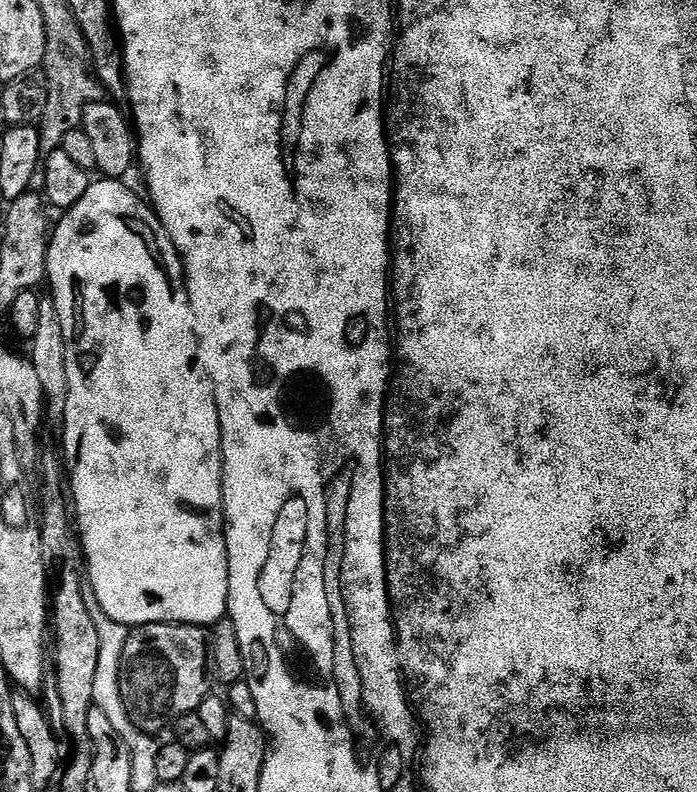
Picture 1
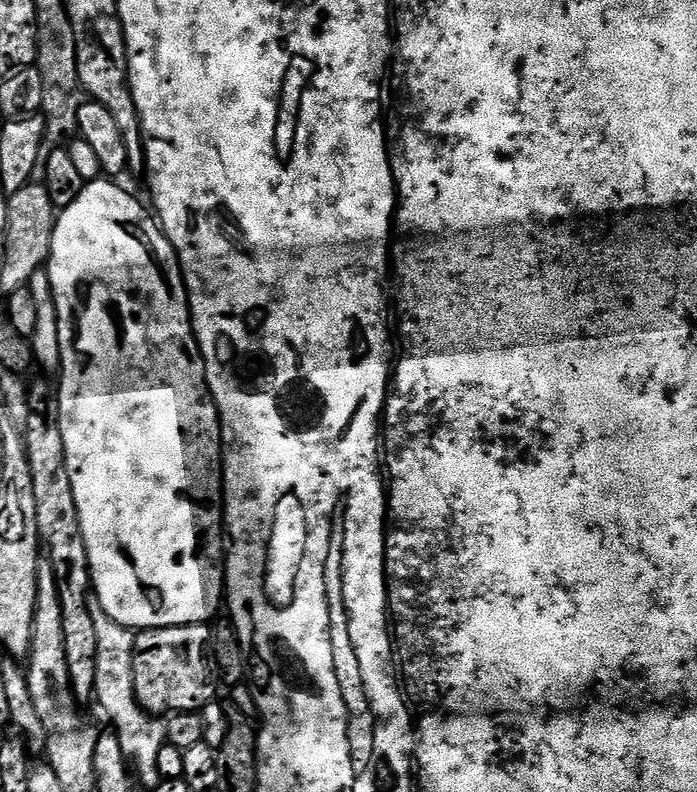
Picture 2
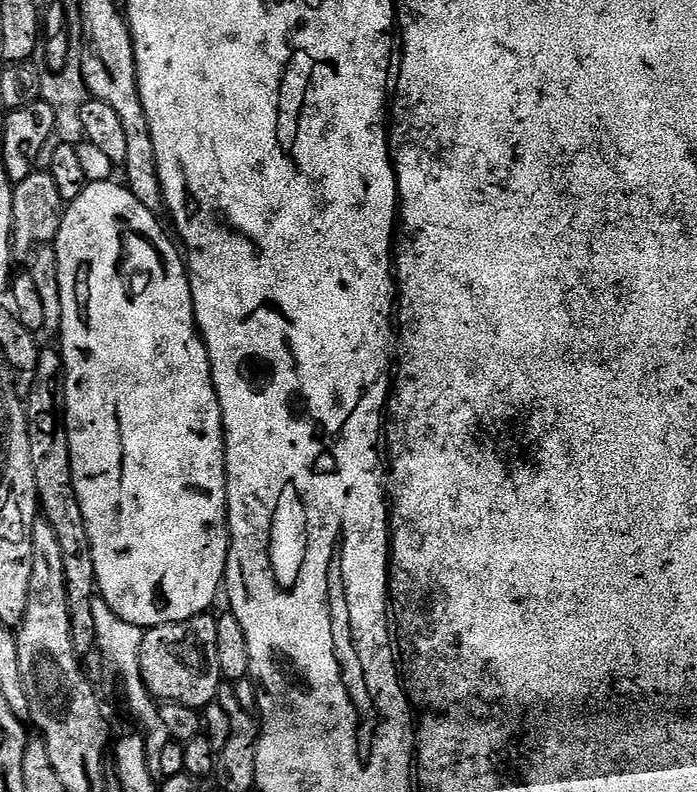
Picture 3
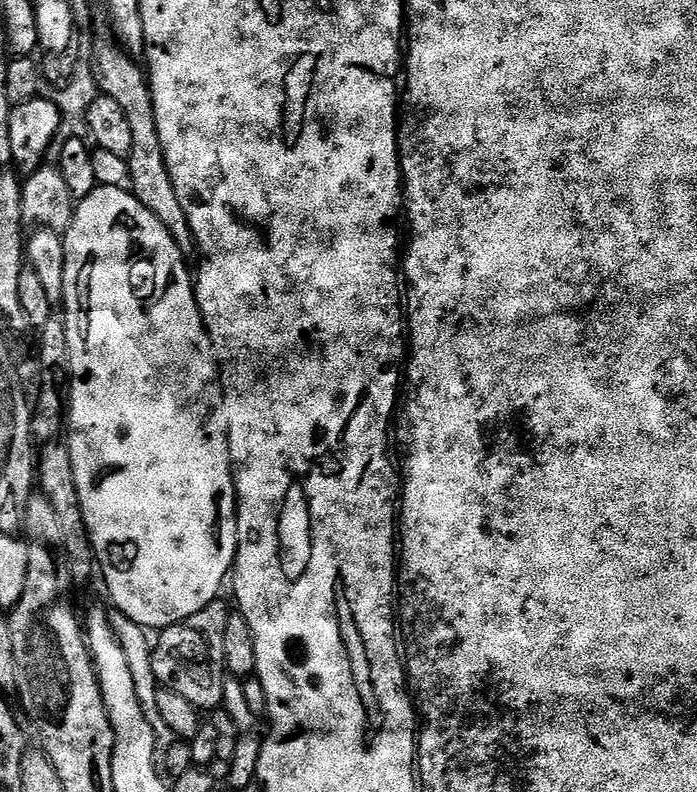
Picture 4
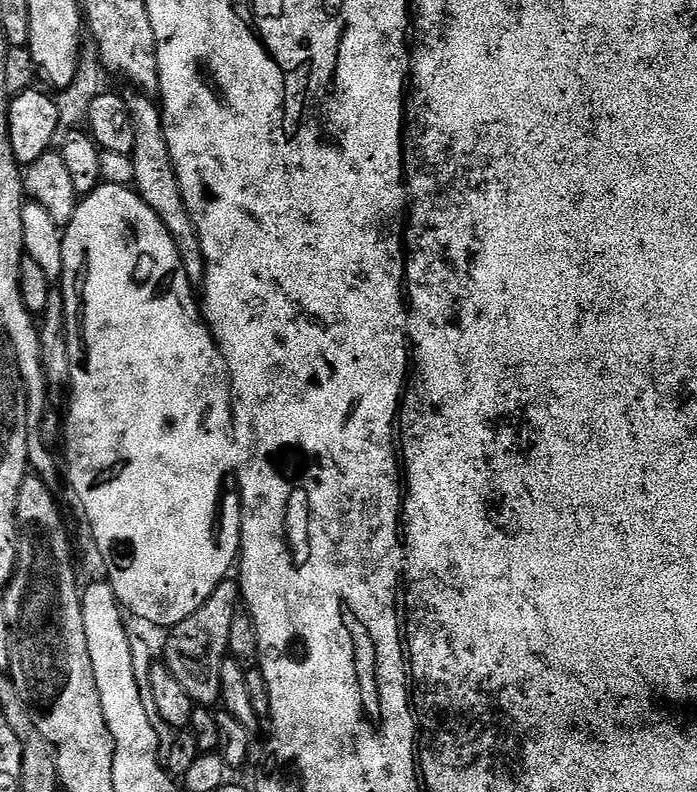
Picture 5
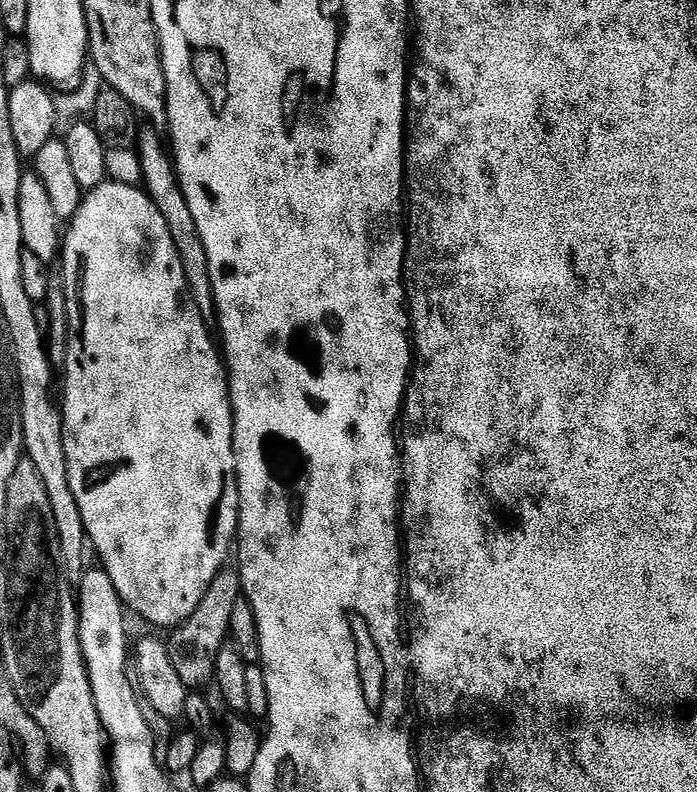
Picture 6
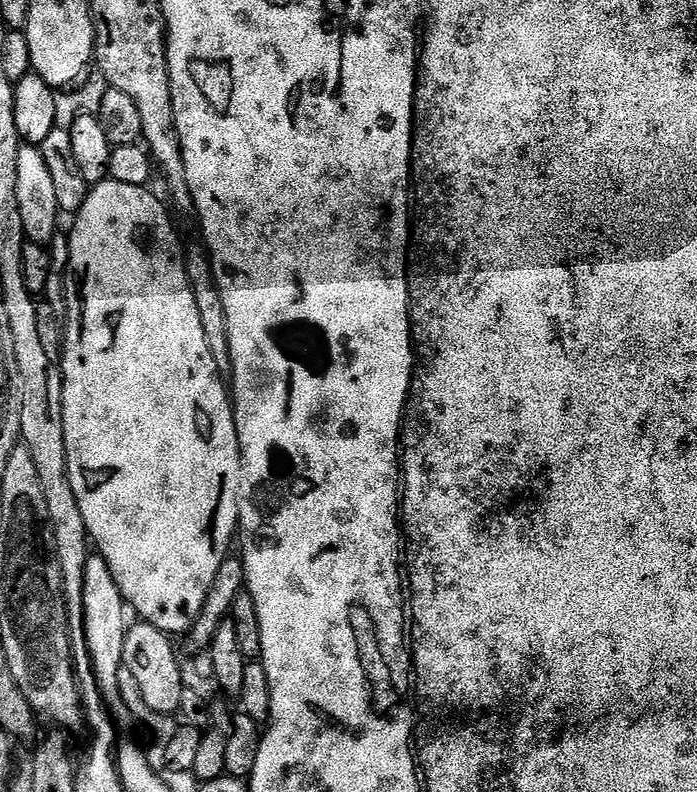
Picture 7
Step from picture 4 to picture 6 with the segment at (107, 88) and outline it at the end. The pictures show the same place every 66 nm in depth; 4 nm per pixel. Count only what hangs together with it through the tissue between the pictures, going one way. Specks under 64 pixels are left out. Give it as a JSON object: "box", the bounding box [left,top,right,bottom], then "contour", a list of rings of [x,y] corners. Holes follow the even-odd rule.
{"box":[135,126,216,323],"contour":[[[151,126],[141,127],[135,150],[142,162],[142,187],[154,206],[158,206],[162,218],[166,218],[166,226],[170,226],[170,238],[174,238],[174,250],[178,250],[178,258],[182,262],[189,296],[202,314],[204,322],[213,323],[216,319],[216,299],[213,296],[213,283],[210,282],[210,262],[206,258],[206,246],[202,246],[202,234],[198,234],[194,214],[190,214],[190,202],[186,202],[186,194],[182,194],[180,178],[176,175],[176,165],[171,151],[166,147],[165,137]]]}

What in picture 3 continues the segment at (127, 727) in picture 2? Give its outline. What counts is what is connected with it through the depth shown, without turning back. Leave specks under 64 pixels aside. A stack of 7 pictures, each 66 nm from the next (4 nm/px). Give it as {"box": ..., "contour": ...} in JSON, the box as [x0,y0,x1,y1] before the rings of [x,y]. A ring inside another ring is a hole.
{"box":[92,603,170,752],"contour":[[[93,603],[92,609],[94,610],[94,622],[98,633],[99,651],[104,651],[108,655],[109,662],[120,671],[120,684],[124,687],[125,694],[132,696],[128,700],[128,708],[136,715],[136,720],[140,723],[141,729],[139,731],[147,739],[151,740],[151,752],[156,752],[156,748],[162,748],[162,746],[169,744],[170,741],[166,734],[166,726],[162,726],[157,701],[148,695],[147,686],[137,679],[140,674],[140,651],[142,650],[145,629],[136,628],[133,624],[127,624],[124,620],[119,620],[114,614],[114,610],[110,610],[110,606],[106,603]]]}

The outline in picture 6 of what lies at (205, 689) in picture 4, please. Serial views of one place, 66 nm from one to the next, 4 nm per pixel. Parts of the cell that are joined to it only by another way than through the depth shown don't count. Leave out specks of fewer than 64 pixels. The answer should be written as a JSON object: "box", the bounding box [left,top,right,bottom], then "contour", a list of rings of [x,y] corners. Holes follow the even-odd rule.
{"box":[166,566,242,690],"contour":[[[225,566],[208,587],[204,601],[194,610],[190,619],[185,620],[167,637],[166,643],[170,662],[174,662],[174,670],[178,670],[178,678],[190,690],[200,690],[203,684],[211,685],[216,675],[216,659],[226,646],[230,633],[230,614],[234,614],[234,606],[242,599],[240,574],[235,567]]]}

